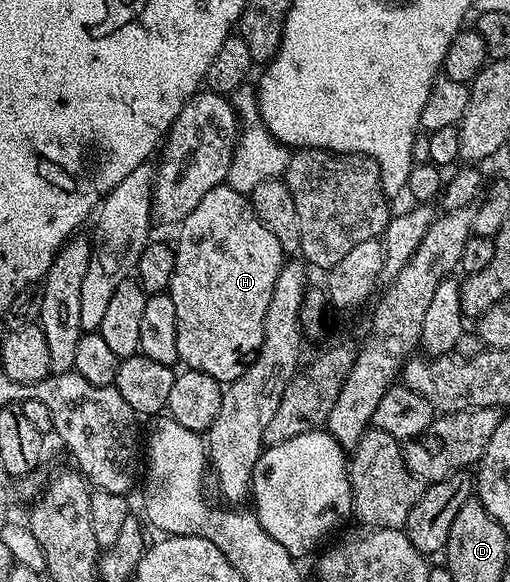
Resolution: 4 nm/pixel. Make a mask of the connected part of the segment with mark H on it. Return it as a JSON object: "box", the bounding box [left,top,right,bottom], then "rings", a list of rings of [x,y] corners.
{"box":[170,184,285,386],"rings":[[[219,184],[178,225],[180,237],[174,240],[176,265],[172,275],[170,295],[174,302],[174,314],[178,314],[179,363],[210,374],[210,378],[227,386],[248,369],[248,361],[262,346],[262,334],[266,322],[266,309],[270,306],[270,294],[274,294],[274,282],[278,282],[280,267],[285,254],[278,246],[278,238],[266,230],[266,226],[252,209],[252,201],[245,193]]]}

